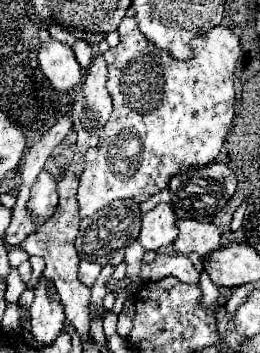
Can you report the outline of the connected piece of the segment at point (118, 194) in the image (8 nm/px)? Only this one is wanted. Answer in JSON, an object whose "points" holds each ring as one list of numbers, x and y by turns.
{"points":[[124,17,118,33,120,45,104,53,110,67,106,87,112,95,114,111,104,125,98,145,84,153,86,165,78,187,80,217,88,217,98,209,108,207,114,199,130,197,136,203,142,203,154,193,162,191,170,177,174,177,182,167,212,163,218,157,234,119,234,69,240,57,240,39,228,27,218,25,202,39,196,39,196,55,190,61,176,61,170,55,152,49,152,45,144,41,134,17]]}

